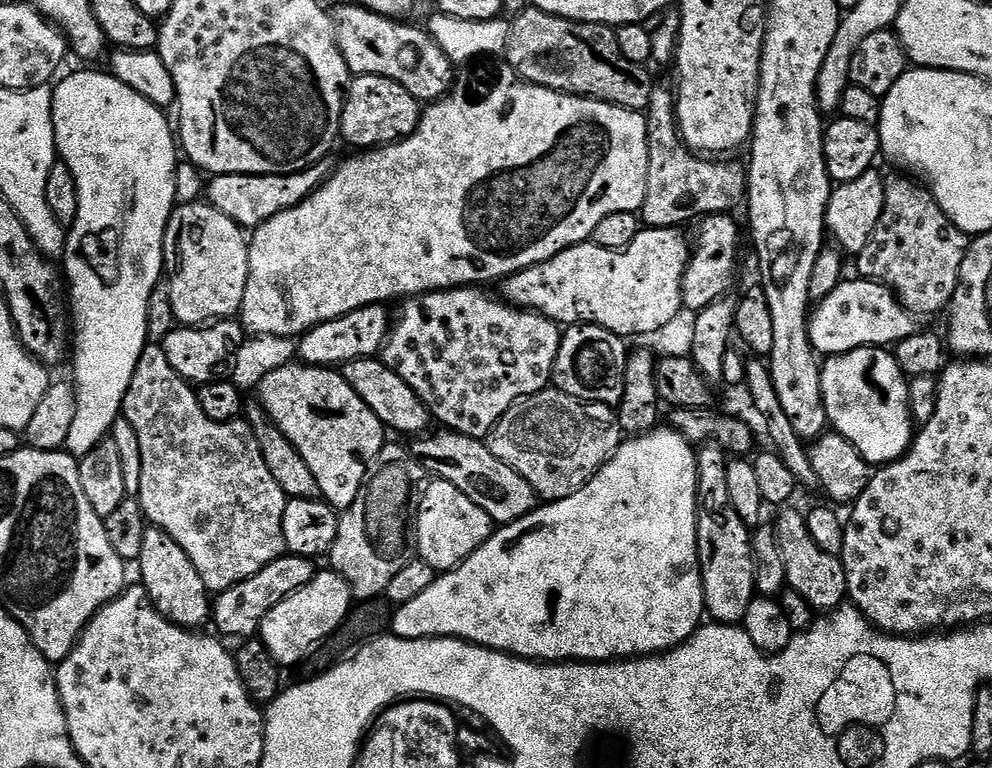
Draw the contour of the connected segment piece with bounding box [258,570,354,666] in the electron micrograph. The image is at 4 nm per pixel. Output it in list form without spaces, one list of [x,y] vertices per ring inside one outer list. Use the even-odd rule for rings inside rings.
[[[331,570],[317,571],[313,580],[302,590],[290,594],[266,618],[260,623],[258,639],[266,646],[266,650],[276,659],[277,664],[287,666],[287,664],[303,665],[304,661],[311,657],[317,648],[323,645],[324,641],[335,637],[339,633],[340,626],[354,607],[354,597],[350,586],[343,580],[337,572]]]

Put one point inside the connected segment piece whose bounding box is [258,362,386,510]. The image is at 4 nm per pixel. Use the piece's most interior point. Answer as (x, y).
(338, 436)

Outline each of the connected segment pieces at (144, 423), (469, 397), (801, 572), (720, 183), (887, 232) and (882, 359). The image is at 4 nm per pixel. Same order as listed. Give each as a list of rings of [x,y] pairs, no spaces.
[[[149,343],[148,347],[142,350],[142,358],[138,358],[136,373],[130,382],[130,390],[124,399],[122,416],[123,419],[130,422],[130,426],[134,426],[134,434],[138,434],[138,450],[142,450],[142,486],[138,499],[144,511],[144,519],[148,521],[151,527],[160,528],[166,534],[170,534],[170,538],[174,538],[174,542],[178,542],[178,546],[182,546],[182,550],[186,550],[186,558],[190,558],[190,562],[194,562],[194,570],[198,570],[198,574],[202,574],[202,582],[206,582],[209,593],[225,592],[227,588],[232,588],[238,582],[258,574],[258,570],[262,570],[270,562],[274,562],[278,557],[285,555],[282,518],[289,498],[285,496],[282,487],[276,483],[273,475],[270,474],[269,467],[266,466],[266,461],[262,458],[258,439],[252,433],[250,424],[240,418],[231,420],[229,424],[214,422],[210,418],[206,418],[206,414],[202,414],[197,389],[189,381],[182,379],[178,370],[174,370],[174,366],[170,366],[170,358],[166,358],[161,345]]]
[[[465,286],[462,288],[450,288],[438,292],[426,292],[423,296],[408,298],[399,305],[400,321],[391,325],[388,333],[388,340],[384,343],[382,349],[382,359],[388,368],[393,368],[398,375],[406,382],[406,386],[410,386],[410,390],[414,390],[414,394],[418,394],[418,398],[427,406],[429,412],[437,421],[440,420],[445,429],[461,432],[464,436],[475,436],[477,438],[487,437],[494,425],[502,418],[502,414],[506,414],[506,410],[510,410],[510,406],[514,406],[514,402],[518,402],[527,396],[533,396],[535,392],[543,392],[545,388],[552,384],[552,371],[554,370],[554,362],[558,358],[558,350],[560,349],[560,338],[562,335],[561,325],[555,324],[553,320],[548,320],[544,316],[538,315],[536,312],[529,312],[519,308],[513,308],[510,304],[505,304],[499,299],[491,300],[487,296],[485,289],[480,286]]]
[[[792,506],[785,507],[784,512],[774,523],[778,554],[782,554],[784,578],[787,587],[792,588],[812,607],[813,613],[827,614],[845,603],[848,594],[846,570],[840,556],[831,556],[818,550],[818,542],[810,538],[808,522],[803,511],[795,512]]]
[[[660,86],[653,87],[652,97],[648,102],[646,109],[646,115],[648,118],[648,169],[646,170],[646,198],[644,199],[644,205],[640,207],[638,213],[641,221],[649,228],[674,228],[683,225],[683,220],[695,221],[697,218],[703,218],[706,216],[714,216],[717,214],[728,214],[733,211],[732,207],[736,203],[743,201],[746,196],[746,172],[743,167],[740,168],[736,164],[720,164],[724,162],[717,162],[712,158],[705,158],[703,155],[697,154],[684,146],[683,140],[678,135],[678,129],[676,127],[676,105],[674,103],[674,96],[671,91],[667,92],[666,89],[660,88]]]
[[[892,174],[884,182],[886,202],[870,242],[855,257],[861,277],[889,288],[897,302],[917,318],[943,313],[951,305],[960,281],[962,262],[970,237],[938,206],[923,184],[904,174]]]
[[[887,347],[859,348],[825,359],[820,373],[829,425],[846,437],[870,466],[892,464],[914,439],[914,421],[908,408],[908,380]]]

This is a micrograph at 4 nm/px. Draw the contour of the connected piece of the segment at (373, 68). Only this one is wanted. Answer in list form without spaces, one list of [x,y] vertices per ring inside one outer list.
[[[353,6],[334,12],[336,41],[346,58],[346,66],[353,77],[381,76],[398,82],[416,100],[435,102],[453,91],[454,65],[423,27],[415,28],[396,18],[372,12],[368,8]]]

